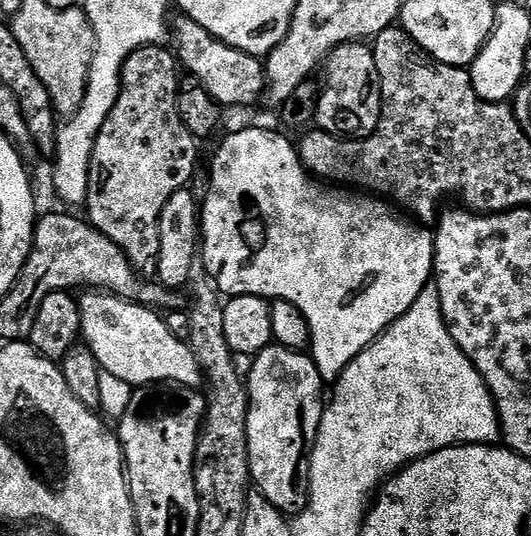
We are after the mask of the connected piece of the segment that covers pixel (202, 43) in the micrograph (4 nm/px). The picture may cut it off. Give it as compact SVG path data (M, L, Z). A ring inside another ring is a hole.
M179 17L173 23L173 50L186 74L196 79L224 109L230 107L251 107L260 98L264 98L267 89L267 69L264 60L257 55L250 55L241 49L225 45L213 33L209 33L197 21Z

